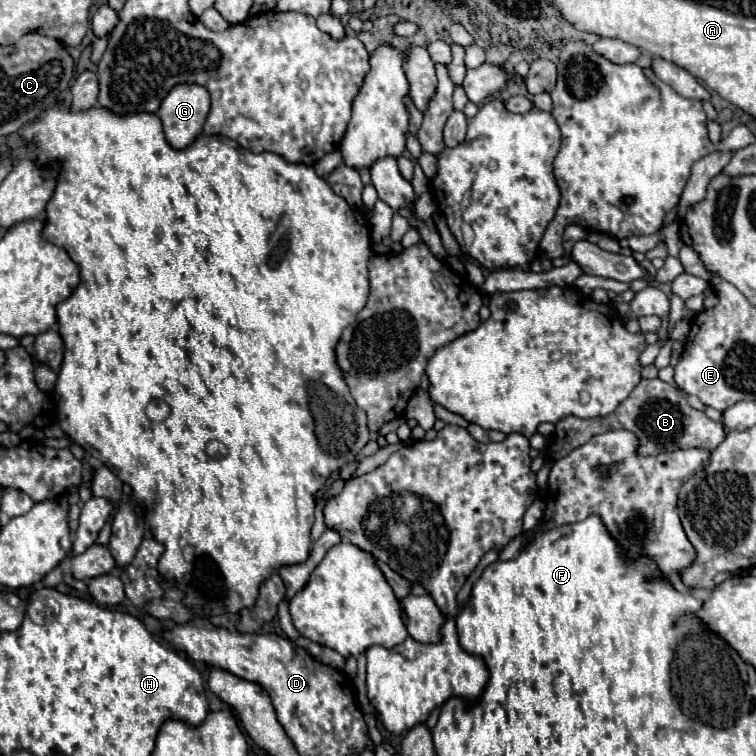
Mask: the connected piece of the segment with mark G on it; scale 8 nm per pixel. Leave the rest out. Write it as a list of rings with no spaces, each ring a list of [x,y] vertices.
[[[179,84],[165,96],[157,116],[163,122],[163,132],[165,132],[167,142],[171,144],[171,148],[183,150],[183,148],[191,146],[201,136],[209,108],[211,108],[209,92],[203,86],[197,86],[197,84]]]

